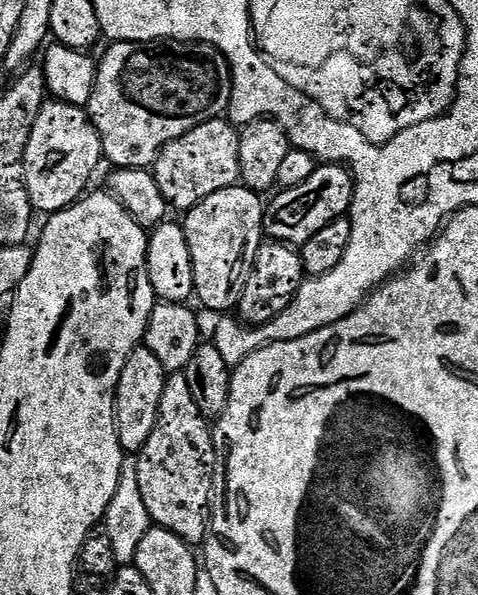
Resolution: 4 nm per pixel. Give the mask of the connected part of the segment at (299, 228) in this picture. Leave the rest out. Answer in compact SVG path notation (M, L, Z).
M326 163L318 166L317 171L311 173L310 179L303 181L303 185L295 185L295 189L281 189L276 193L278 195L273 200L268 200L265 209L264 234L278 243L300 245L311 241L311 237L315 237L323 225L331 225L331 221L348 216L349 207L353 203L353 175L348 167L340 163Z

